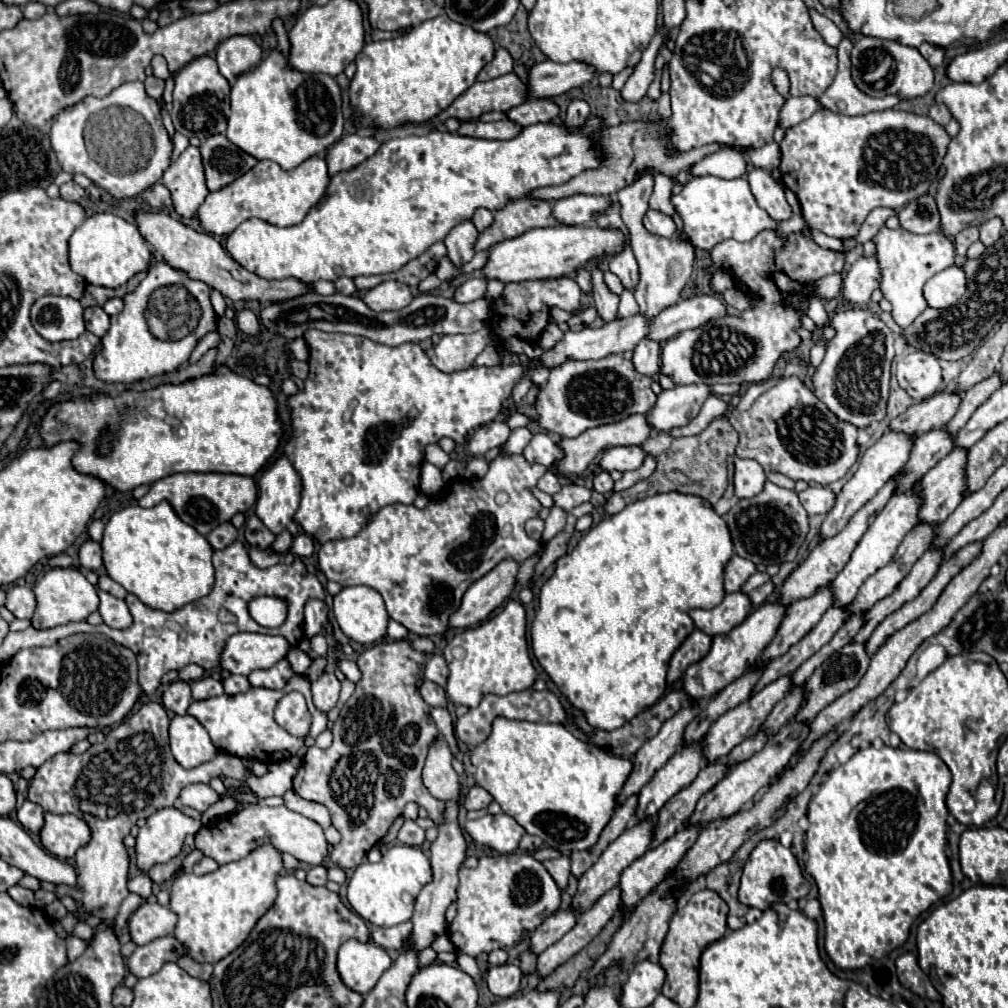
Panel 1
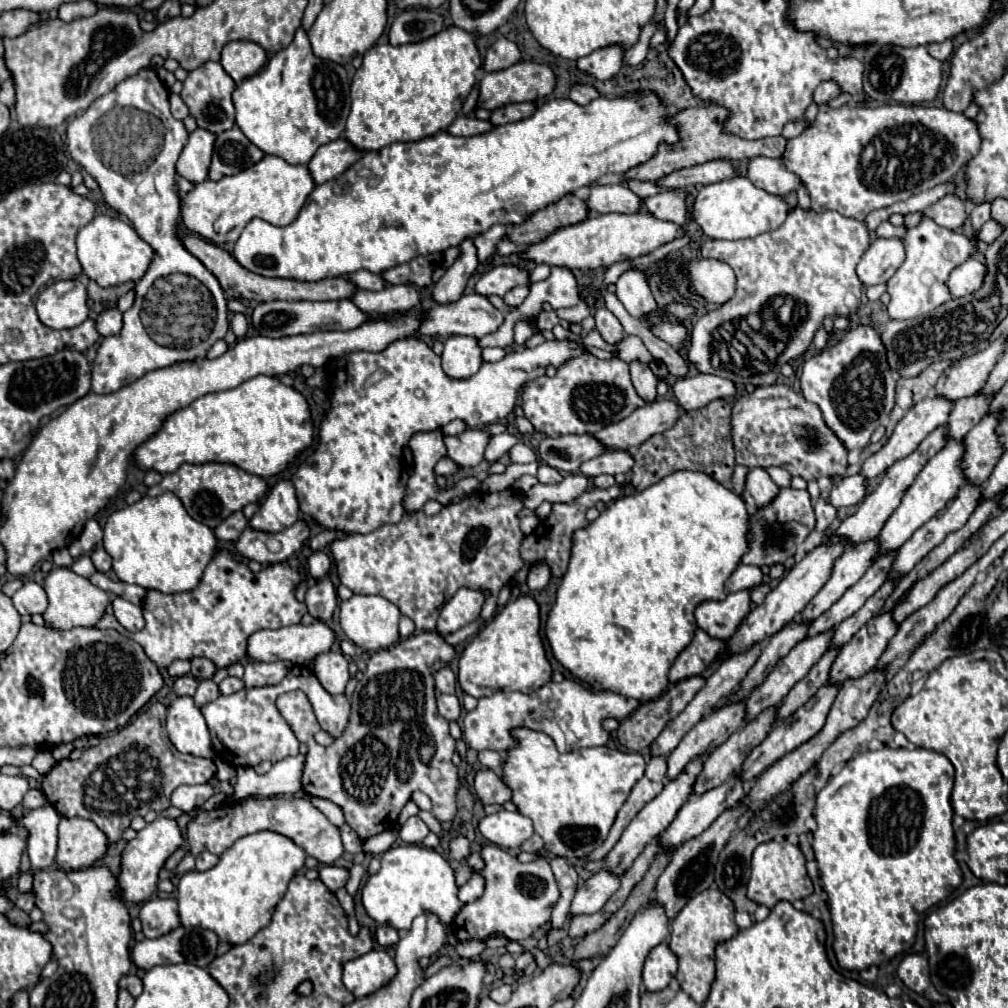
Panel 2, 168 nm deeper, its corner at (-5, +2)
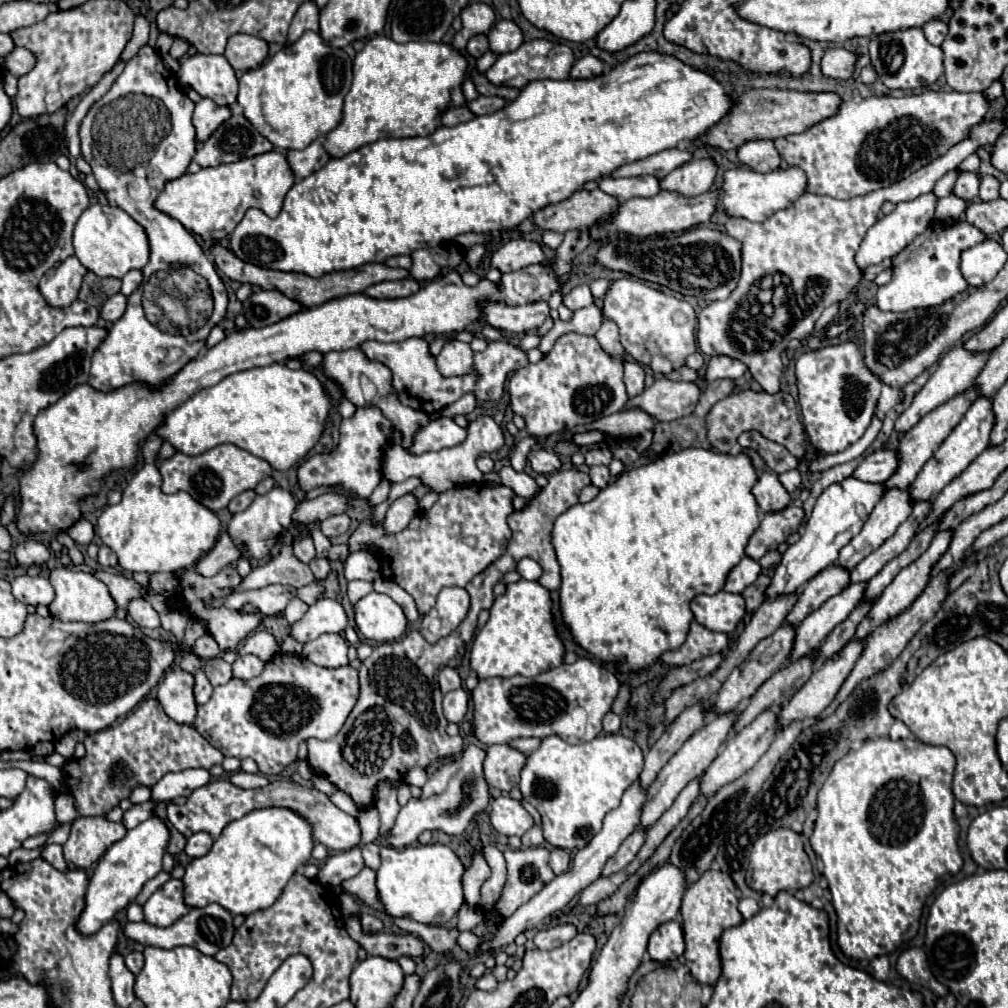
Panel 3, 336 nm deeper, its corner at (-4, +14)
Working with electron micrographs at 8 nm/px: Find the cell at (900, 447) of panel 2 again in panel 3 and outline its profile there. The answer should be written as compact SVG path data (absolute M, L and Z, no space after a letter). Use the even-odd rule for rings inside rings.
M954 346L954 348L950 348L950 350L946 352L946 356L938 362L936 372L928 378L928 382L924 384L924 388L914 396L912 404L910 404L910 406L900 414L900 418L896 420L896 430L908 432L914 424L920 422L920 418L922 418L924 414L928 414L930 410L934 410L934 408L940 406L940 404L948 402L948 400L954 398L958 392L964 392L966 388L970 388L972 382L974 382L974 378L978 376L978 372L982 372L984 364L988 362L990 354L992 354L992 352L970 352L970 350L966 350L964 346Z

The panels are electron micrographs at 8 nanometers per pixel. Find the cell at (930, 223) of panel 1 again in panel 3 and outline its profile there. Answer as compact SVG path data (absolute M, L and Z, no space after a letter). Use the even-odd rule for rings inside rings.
M962 172L958 176L952 192L964 200L972 200L978 196L978 188L980 188L980 174L978 172Z

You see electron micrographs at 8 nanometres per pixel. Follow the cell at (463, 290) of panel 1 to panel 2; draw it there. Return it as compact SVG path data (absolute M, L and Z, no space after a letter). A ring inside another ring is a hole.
M497 266L479 278L479 282L475 284L475 294L505 296L505 292L519 284L529 284L525 270L517 266Z

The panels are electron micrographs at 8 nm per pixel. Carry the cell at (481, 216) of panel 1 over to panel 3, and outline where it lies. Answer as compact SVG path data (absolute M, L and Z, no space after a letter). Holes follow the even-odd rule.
M474 246L474 248L470 248L470 250L466 252L466 264L468 264L470 270L476 270L476 268L478 268L484 250L486 250L486 246Z

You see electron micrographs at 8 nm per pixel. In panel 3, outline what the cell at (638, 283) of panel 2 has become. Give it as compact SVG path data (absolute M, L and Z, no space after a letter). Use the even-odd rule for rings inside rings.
M622 278L616 280L604 296L602 316L618 324L620 342L624 350L642 366L648 366L654 374L670 374L676 368L686 366L686 358L696 352L696 312L686 300L668 296L656 288L650 288L642 280Z

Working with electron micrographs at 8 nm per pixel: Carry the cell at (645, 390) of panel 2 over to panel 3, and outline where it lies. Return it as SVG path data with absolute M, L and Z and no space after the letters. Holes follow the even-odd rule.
M634 360L624 362L624 384L628 398L634 398L644 392L644 368L642 364L634 364Z

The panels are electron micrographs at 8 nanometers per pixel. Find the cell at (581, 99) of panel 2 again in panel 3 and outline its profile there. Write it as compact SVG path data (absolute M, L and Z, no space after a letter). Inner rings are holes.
M586 54L586 56L582 56L580 60L576 60L576 62L574 62L570 76L578 76L578 78L586 78L586 76L600 76L600 74L602 74L602 70L604 70L604 62L602 62L600 58L596 58L596 56Z

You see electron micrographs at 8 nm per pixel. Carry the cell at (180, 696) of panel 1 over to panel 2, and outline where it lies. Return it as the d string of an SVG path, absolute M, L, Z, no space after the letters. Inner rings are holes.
M181 676L175 680L175 686L173 686L173 692L177 696L193 696L197 690L197 680L193 676Z

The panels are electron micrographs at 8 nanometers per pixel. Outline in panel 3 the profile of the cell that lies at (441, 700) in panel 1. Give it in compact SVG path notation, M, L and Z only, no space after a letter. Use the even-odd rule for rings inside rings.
M464 688L448 692L444 696L444 716L450 722L460 724L464 720L464 716L468 714L468 702L470 702L470 694Z

